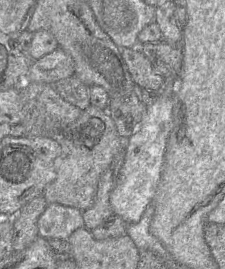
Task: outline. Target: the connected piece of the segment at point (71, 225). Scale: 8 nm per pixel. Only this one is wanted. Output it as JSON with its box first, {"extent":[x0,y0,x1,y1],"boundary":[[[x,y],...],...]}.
{"extent":[38,203,84,241],"boundary":[[[57,203],[47,204],[38,219],[38,234],[46,239],[68,241],[70,235],[78,228],[83,228],[84,219],[81,210]]]}

